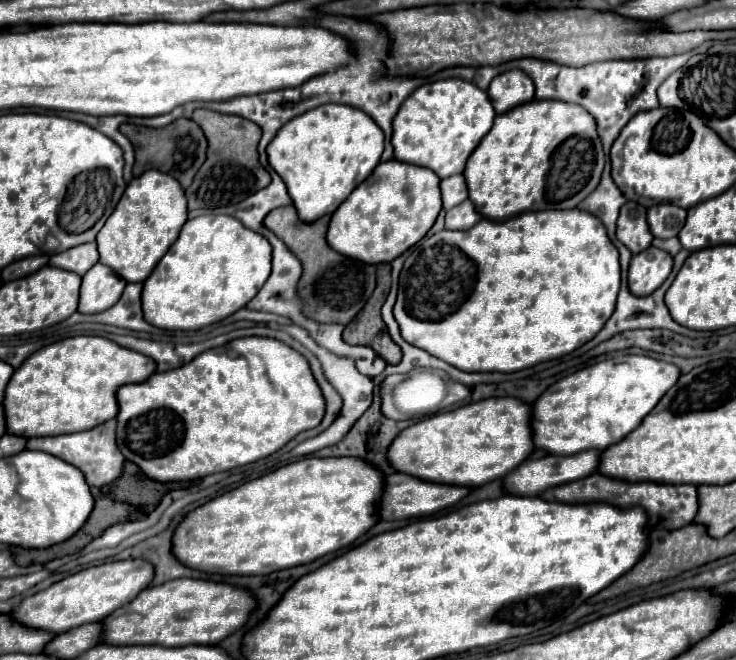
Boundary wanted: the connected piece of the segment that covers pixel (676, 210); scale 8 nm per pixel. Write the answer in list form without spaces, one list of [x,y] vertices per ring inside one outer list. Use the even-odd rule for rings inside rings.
[[[665,203],[665,205],[653,205],[647,211],[647,223],[649,229],[653,233],[653,237],[659,239],[669,239],[669,237],[677,237],[677,233],[681,231],[683,223],[685,223],[687,211],[683,207]]]

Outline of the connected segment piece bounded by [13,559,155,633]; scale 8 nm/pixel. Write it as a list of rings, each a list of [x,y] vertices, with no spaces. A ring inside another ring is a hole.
[[[125,559],[103,563],[97,567],[87,567],[23,599],[19,607],[13,611],[13,615],[15,619],[19,619],[19,623],[25,623],[27,627],[47,629],[51,633],[65,633],[77,625],[103,621],[115,609],[131,603],[143,589],[147,589],[153,577],[155,577],[153,565],[145,559]]]

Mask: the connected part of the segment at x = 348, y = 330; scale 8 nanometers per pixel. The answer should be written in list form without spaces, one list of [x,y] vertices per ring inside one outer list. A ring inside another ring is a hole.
[[[377,265],[377,287],[367,301],[367,305],[359,311],[359,315],[345,327],[343,339],[351,345],[369,345],[377,355],[381,355],[387,363],[401,361],[401,349],[387,333],[387,327],[381,319],[381,307],[391,289],[391,265]]]

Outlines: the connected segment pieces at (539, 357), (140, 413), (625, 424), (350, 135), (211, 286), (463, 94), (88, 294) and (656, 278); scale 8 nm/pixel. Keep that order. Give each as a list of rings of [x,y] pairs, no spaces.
[[[545,209],[545,211],[527,211],[521,215],[515,215],[507,221],[491,221],[481,219],[475,227],[469,231],[449,231],[443,229],[435,233],[433,237],[425,237],[419,241],[419,245],[413,249],[413,253],[407,257],[401,277],[399,277],[399,295],[393,309],[393,315],[403,329],[401,335],[407,343],[413,343],[415,347],[421,347],[429,351],[431,355],[439,357],[441,361],[461,369],[461,371],[501,371],[501,373],[513,373],[525,367],[533,367],[541,361],[561,357],[565,353],[571,353],[573,349],[585,345],[591,341],[597,331],[607,323],[615,309],[615,299],[619,293],[619,281],[621,281],[621,269],[619,269],[619,251],[609,241],[605,225],[587,211],[581,209]]]
[[[241,337],[225,347],[209,349],[183,367],[153,373],[137,385],[123,385],[117,391],[117,399],[117,445],[127,461],[137,463],[155,481],[201,479],[253,463],[281,449],[297,433],[317,427],[325,415],[325,399],[309,371],[307,359],[271,337]]]
[[[621,355],[605,359],[569,377],[563,377],[561,381],[553,383],[533,405],[531,427],[535,447],[545,449],[551,455],[573,455],[587,449],[603,451],[625,439],[633,429],[637,429],[639,423],[645,419],[645,415],[661,401],[661,397],[673,387],[673,383],[677,383],[679,377],[681,371],[677,365],[647,355]]]
[[[321,105],[293,117],[267,147],[269,165],[281,175],[301,221],[317,221],[349,197],[377,167],[383,153],[383,131],[357,107]]]
[[[201,215],[189,219],[183,225],[177,241],[169,247],[169,251],[163,255],[153,273],[143,283],[145,321],[159,329],[171,331],[201,329],[209,323],[221,321],[231,313],[243,309],[249,303],[249,299],[257,295],[257,291],[269,277],[269,271],[271,271],[271,247],[263,235],[249,231],[245,225],[241,225],[241,221],[227,215]]]
[[[457,77],[425,83],[405,99],[393,119],[395,157],[435,171],[439,179],[463,173],[469,155],[493,127],[493,119],[495,109],[489,95],[475,83]]]
[[[103,263],[93,265],[91,271],[83,275],[79,311],[81,313],[107,311],[121,299],[125,285],[127,285],[125,279],[115,275],[111,267],[105,267]]]
[[[657,247],[633,255],[629,267],[629,291],[633,295],[651,295],[671,273],[673,257]]]

